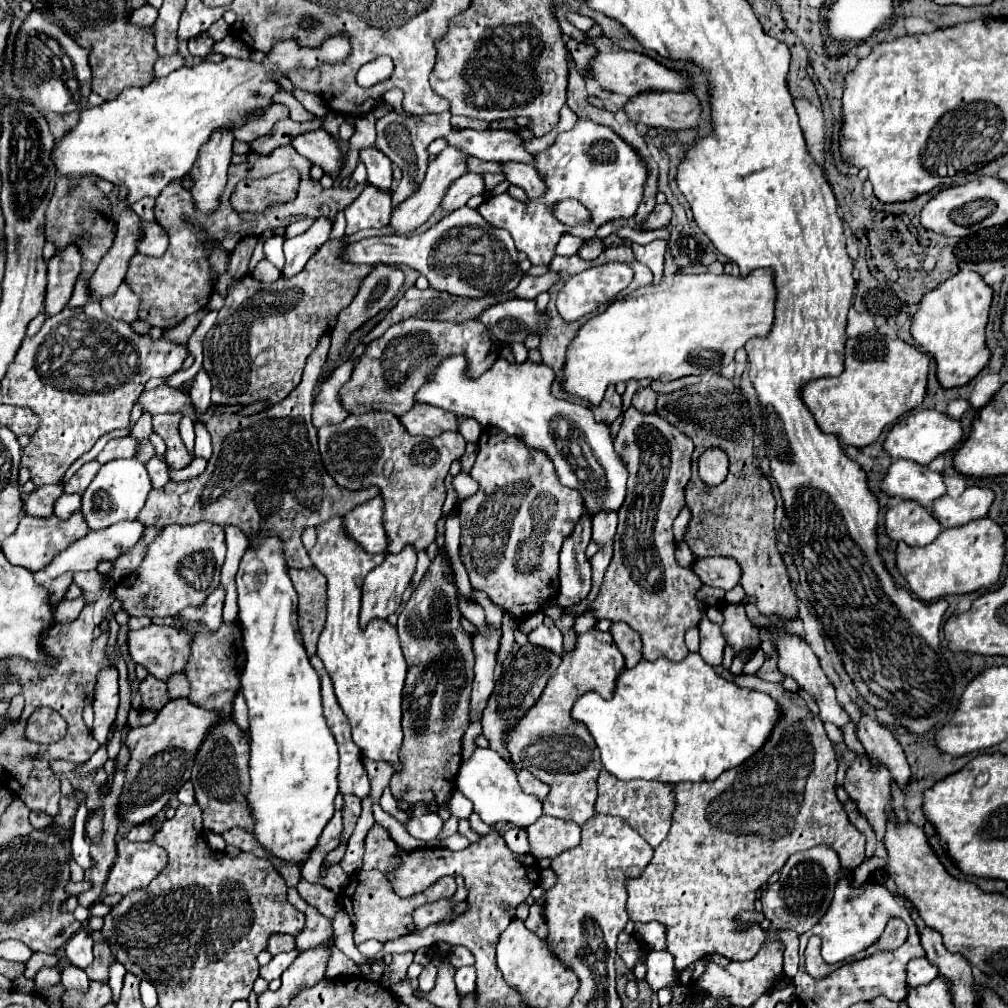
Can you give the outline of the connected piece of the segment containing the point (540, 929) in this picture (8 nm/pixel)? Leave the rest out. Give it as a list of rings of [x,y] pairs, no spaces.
[[[536,901],[532,907],[530,907],[530,915],[526,919],[526,927],[530,931],[536,931],[536,935],[540,937],[546,937],[548,935],[548,925],[546,925],[546,919],[544,919],[544,901]]]

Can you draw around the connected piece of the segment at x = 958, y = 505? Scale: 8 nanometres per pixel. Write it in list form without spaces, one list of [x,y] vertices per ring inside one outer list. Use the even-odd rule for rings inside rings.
[[[968,487],[960,497],[942,495],[932,505],[932,513],[940,519],[942,527],[960,527],[974,519],[986,517],[990,505],[994,501],[994,491],[984,487]]]

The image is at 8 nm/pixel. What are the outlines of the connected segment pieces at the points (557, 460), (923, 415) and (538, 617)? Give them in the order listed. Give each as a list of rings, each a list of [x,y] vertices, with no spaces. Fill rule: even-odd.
[[[462,355],[448,357],[440,367],[436,369],[430,383],[426,383],[418,393],[418,403],[428,403],[434,407],[442,407],[446,411],[456,413],[458,417],[474,417],[480,425],[492,425],[508,435],[514,435],[518,441],[522,441],[526,447],[542,451],[556,469],[556,475],[562,485],[572,489],[582,489],[582,483],[578,483],[576,473],[570,467],[568,461],[568,447],[570,447],[570,435],[582,435],[584,441],[590,445],[594,457],[606,471],[608,479],[608,491],[604,497],[596,499],[590,493],[584,493],[584,497],[590,497],[600,503],[606,511],[618,511],[626,499],[626,477],[628,469],[620,455],[614,451],[614,441],[610,435],[608,423],[598,423],[592,417],[592,411],[588,407],[570,403],[566,399],[556,399],[550,391],[554,381],[554,371],[546,365],[536,365],[532,361],[526,363],[514,363],[510,365],[502,356],[494,362],[492,367],[480,375],[478,379],[468,379],[464,375],[466,371],[466,359]]]
[[[936,409],[930,411],[914,411],[910,415],[906,415],[904,419],[900,419],[892,431],[886,437],[884,449],[890,453],[892,459],[910,459],[914,463],[920,465],[928,465],[932,459],[936,459],[938,455],[958,447],[962,443],[962,423],[958,419],[948,417],[946,413],[940,413]]]
[[[542,613],[530,615],[528,619],[524,619],[524,621],[520,621],[520,623],[518,623],[518,629],[520,629],[524,635],[528,635],[530,631],[534,631],[536,627],[540,627],[540,625],[542,625],[542,619],[544,619],[544,615],[542,615]]]

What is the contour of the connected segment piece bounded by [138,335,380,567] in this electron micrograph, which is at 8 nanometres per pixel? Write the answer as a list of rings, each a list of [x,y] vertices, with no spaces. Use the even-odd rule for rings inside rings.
[[[322,335],[306,361],[302,383],[286,399],[276,403],[276,407],[266,407],[248,417],[222,415],[220,419],[210,419],[206,427],[212,437],[214,453],[208,459],[206,471],[190,481],[170,481],[162,489],[152,489],[146,505],[138,513],[138,521],[146,527],[212,521],[220,527],[236,525],[246,535],[252,535],[252,531],[264,523],[264,527],[276,527],[276,531],[280,531],[288,567],[312,567],[308,551],[302,545],[302,531],[330,517],[346,515],[354,507],[380,495],[378,487],[358,491],[344,489],[332,481],[328,471],[324,473],[316,427],[312,425],[312,405],[314,387],[328,349],[330,335]]]

